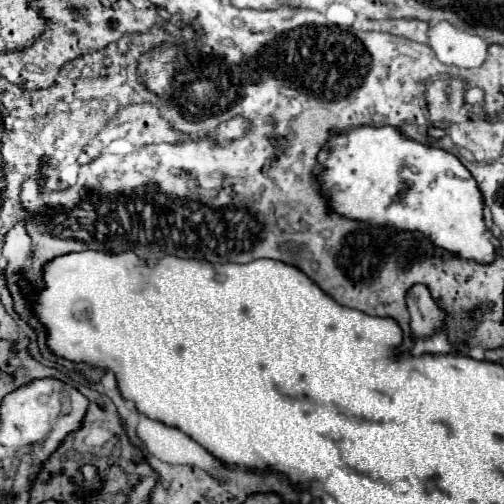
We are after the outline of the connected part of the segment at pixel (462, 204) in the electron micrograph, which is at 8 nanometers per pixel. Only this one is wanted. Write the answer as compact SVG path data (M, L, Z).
M384 125L380 129L358 127L346 131L346 135L330 135L316 161L322 165L322 173L318 175L322 185L320 193L326 197L328 209L334 213L354 221L364 221L374 227L388 225L396 233L420 231L432 243L436 243L436 247L466 261L488 265L496 259L498 247L494 245L494 233L484 219L482 193L470 171L452 153L420 145L404 137L396 127Z

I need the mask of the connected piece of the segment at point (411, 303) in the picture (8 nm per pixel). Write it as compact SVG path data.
M414 285L406 293L406 303L410 311L410 327L416 339L432 335L444 327L444 311L430 297L426 285Z

